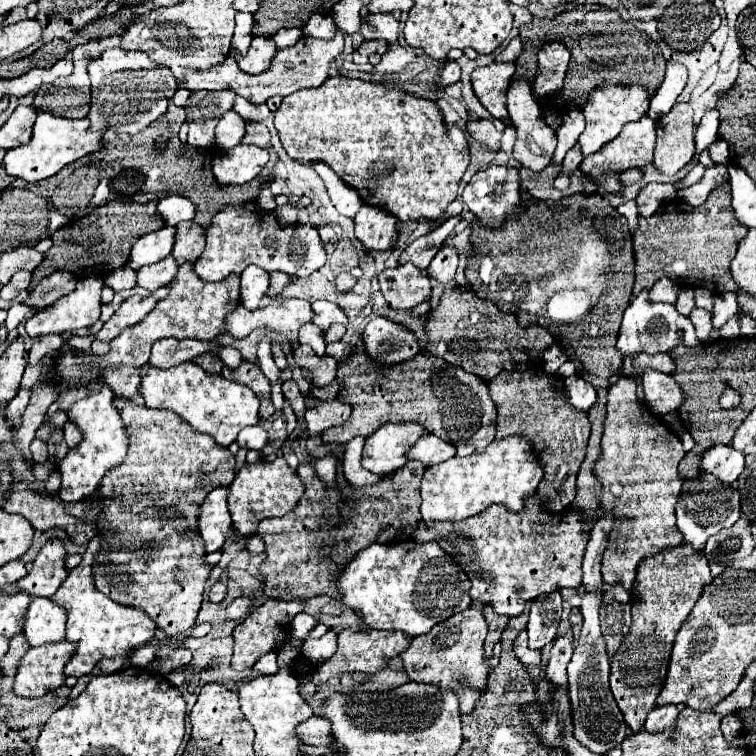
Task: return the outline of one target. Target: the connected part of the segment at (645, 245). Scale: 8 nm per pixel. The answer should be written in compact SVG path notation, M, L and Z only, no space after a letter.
M729 185L717 187L709 193L709 199L699 205L691 207L681 199L673 199L671 203L663 205L651 219L639 217L639 229L633 235L633 249L635 249L635 287L633 291L639 289L651 289L661 277L671 279L677 287L705 287L715 295L723 295L729 291L737 291L737 283L731 277L729 265L737 253L739 241L747 235L747 229L735 219L735 213L731 211L731 193Z

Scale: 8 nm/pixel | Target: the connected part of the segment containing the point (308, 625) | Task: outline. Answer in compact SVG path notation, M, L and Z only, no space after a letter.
M299 613L293 623L291 623L291 637L303 641L315 627L319 625L319 619L317 617L311 617L307 613Z

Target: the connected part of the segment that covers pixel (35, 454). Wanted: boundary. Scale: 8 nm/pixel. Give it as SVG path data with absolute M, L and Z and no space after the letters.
M35 439L31 443L31 457L35 463L43 463L47 461L47 455L45 455L45 443L41 439Z

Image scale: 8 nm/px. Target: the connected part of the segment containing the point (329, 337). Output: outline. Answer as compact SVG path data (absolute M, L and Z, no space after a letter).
M335 323L333 327L329 327L327 331L325 331L325 343L333 343L333 341L341 341L343 339L343 335L345 335L345 325L341 325L341 323Z

